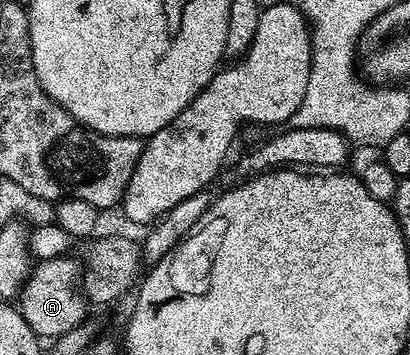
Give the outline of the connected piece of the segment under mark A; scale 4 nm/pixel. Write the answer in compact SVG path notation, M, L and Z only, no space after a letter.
M62 255L39 261L29 271L28 279L20 290L18 307L22 318L30 322L30 330L34 330L41 338L61 336L85 323L84 315L87 314L89 305L77 284L78 268L76 272L75 266L68 259L67 255Z

